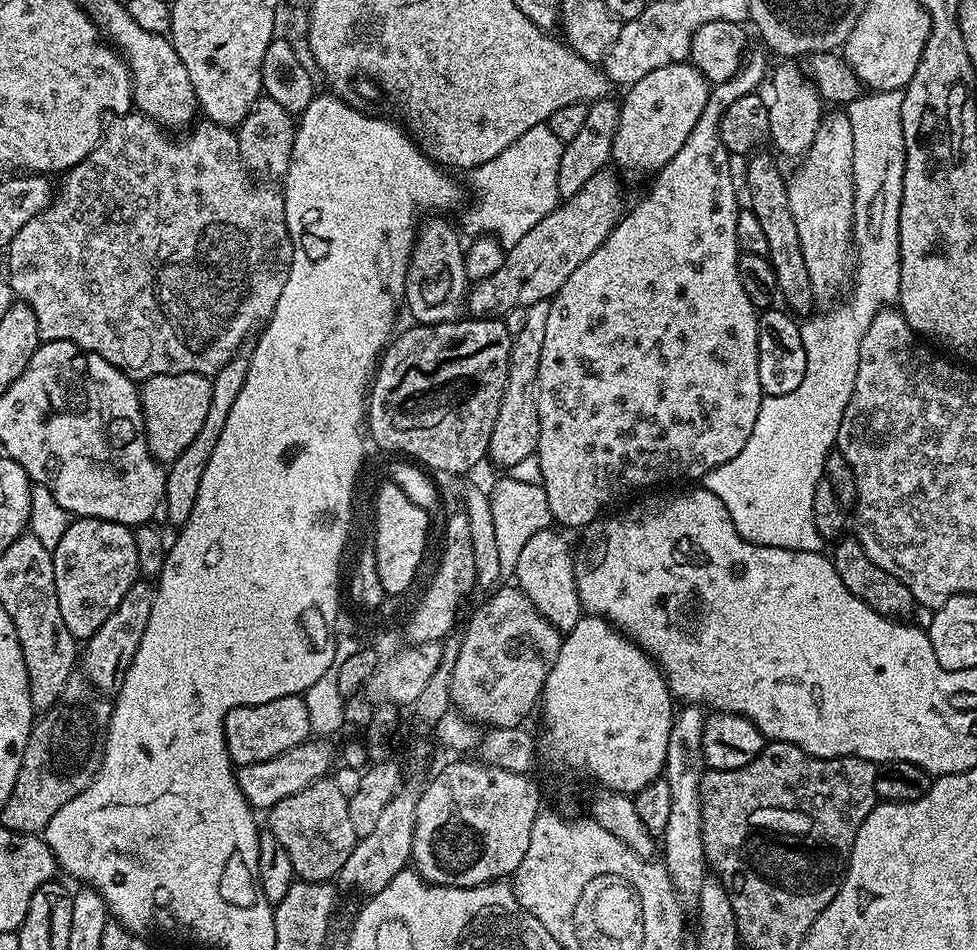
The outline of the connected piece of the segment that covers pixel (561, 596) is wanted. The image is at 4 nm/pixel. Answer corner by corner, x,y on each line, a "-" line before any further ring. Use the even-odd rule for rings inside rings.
551,527
544,528
526,546
522,546
522,554
518,554
518,566
514,573
515,583
534,602
541,614
546,617
554,627
562,634
567,634
580,620
582,609
578,590
576,589
576,570
574,567
574,555
568,549
568,544
552,532

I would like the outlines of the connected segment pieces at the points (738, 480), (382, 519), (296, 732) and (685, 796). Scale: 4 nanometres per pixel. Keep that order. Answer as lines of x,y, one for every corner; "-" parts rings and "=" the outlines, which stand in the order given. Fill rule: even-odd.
872,92
871,94
861,94
855,101
847,105
846,111
850,118
850,130
854,134
854,214
852,215
852,243
854,245
854,275
851,277
852,297
848,304
840,304
833,312
828,312
824,320
817,324
800,324
800,333
802,334
802,346
806,346
806,378
802,378
802,386
794,390
794,394
786,394
775,398
764,398
760,401
758,410
758,422
754,422
754,430
750,434
750,442
742,446
742,454
738,454
730,462
710,470
702,477
702,487
707,492
714,493
721,500
732,521
738,530
738,534
744,540
749,540
752,544
761,544
762,546
774,546
782,550
791,552
818,552
825,547
826,542
818,534
814,526
812,517
812,503
814,502
814,486
824,475
824,460
829,452
833,451
838,426
842,422
842,414
846,410
846,402
850,402
850,394
854,390
854,378
858,370
860,361
860,347
862,338
866,330
870,328
870,322
880,313
880,309
885,306
892,306
900,298
900,239
898,238
898,218
900,217
900,207
902,206
902,182
904,181
904,167
906,166
906,146
904,145
904,135
902,134
902,102
903,95
889,94
886,92
=
386,482
376,492
376,542
374,549
377,556
378,579
382,582
382,590
389,597
404,592
416,580
416,571
424,560
424,543
428,540
429,513
422,511
410,502
410,499
393,482
=
303,695
283,696
261,704
243,704
230,710
224,719
226,750
236,766
278,758
278,754
286,754
286,750
303,744
311,736
310,713
306,710
=
684,706
673,715
670,726
670,742
666,746
666,762
662,773
670,791
669,821
662,837
660,850
662,863
671,878
677,895
694,898
699,895
702,882
707,879
708,867
701,836
700,777
706,771
702,754
705,709
700,706

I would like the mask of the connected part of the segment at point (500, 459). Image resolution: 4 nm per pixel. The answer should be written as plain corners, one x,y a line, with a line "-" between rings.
543,300
531,304
527,310
523,329
512,337
506,390
502,394
502,406
498,406
498,422
494,422
494,430
490,434
487,459
493,460
500,470
507,470
522,458
536,454
538,446
540,427
536,405
536,383
538,362
542,362
542,342
546,339
546,318
550,318
550,303

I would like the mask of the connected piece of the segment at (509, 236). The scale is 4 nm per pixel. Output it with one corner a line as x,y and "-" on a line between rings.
542,123
526,130
518,142
510,142
510,146
506,146
498,158
490,158
490,162
471,169
472,205
464,216
463,235
479,238
487,234
507,250
514,247
524,235
530,234
530,230
534,230
534,226
538,226
546,214
555,210
561,199
558,162
564,146
565,141
560,140
547,123

